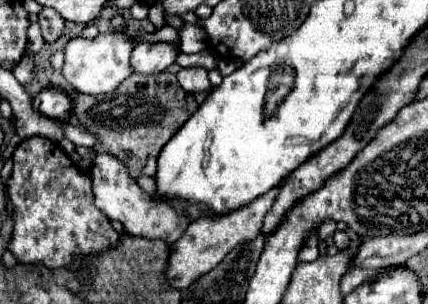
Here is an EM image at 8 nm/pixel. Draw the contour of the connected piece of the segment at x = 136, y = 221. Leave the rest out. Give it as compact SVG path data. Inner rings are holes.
M109 153L97 155L95 165L91 167L91 179L93 179L93 199L97 209L101 209L109 219L121 221L129 235L163 239L167 243L175 243L189 225L189 219L173 211L169 205L153 205L151 197L139 189L137 181L127 173L125 165Z

